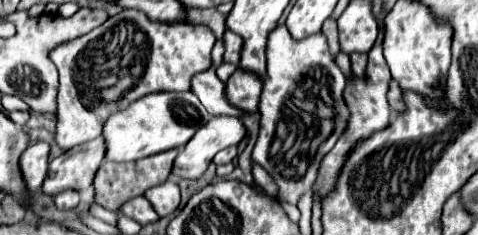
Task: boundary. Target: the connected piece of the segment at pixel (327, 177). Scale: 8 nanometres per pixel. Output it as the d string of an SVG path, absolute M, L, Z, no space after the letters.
M372 47L368 52L368 61L366 65L366 73L364 77L356 77L352 73L352 77L348 79L346 83L346 89L344 89L344 103L348 105L348 111L350 111L350 117L348 117L348 125L344 129L344 133L340 135L340 141L336 141L336 145L330 149L330 153L324 157L322 165L320 165L320 173L312 185L312 195L318 197L320 201L330 193L334 191L334 185L338 181L338 175L340 175L340 169L344 167L348 155L352 153L352 149L368 139L372 133L376 131L382 131L388 127L390 123L390 105L387 99L388 87L390 87L390 71L388 71L388 65L383 57L381 48L377 50L377 47Z

